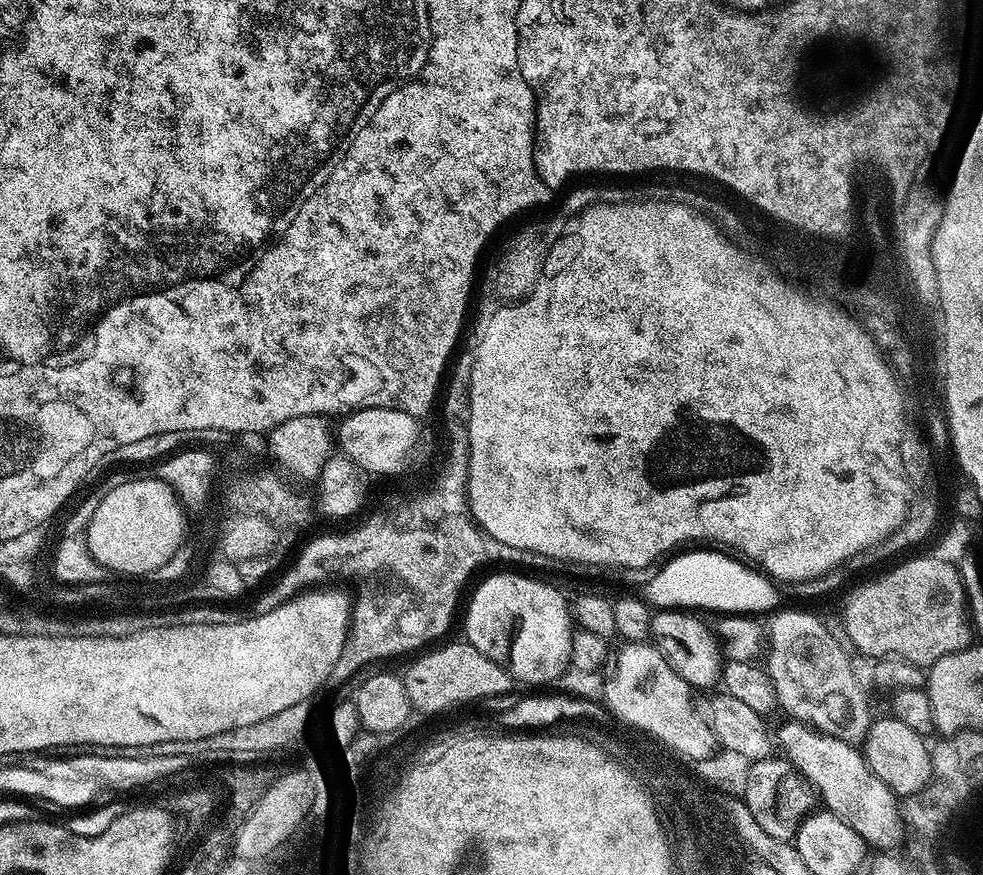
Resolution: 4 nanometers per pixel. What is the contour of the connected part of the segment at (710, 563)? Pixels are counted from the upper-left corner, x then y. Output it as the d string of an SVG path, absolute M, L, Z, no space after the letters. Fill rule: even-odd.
M698 549L683 551L686 553L666 563L649 580L642 594L651 607L660 610L700 610L696 608L702 608L716 610L718 614L748 616L755 614L754 612L768 610L772 612L780 606L778 605L780 596L774 588L775 583L769 577L723 551Z

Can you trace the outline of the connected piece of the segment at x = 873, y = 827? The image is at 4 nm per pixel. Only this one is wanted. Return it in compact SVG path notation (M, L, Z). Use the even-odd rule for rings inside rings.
M799 722L786 723L780 728L780 744L788 748L791 767L809 780L827 811L849 824L868 846L879 842L880 832L901 827L901 809L896 793L868 769L867 760L853 745L817 734Z

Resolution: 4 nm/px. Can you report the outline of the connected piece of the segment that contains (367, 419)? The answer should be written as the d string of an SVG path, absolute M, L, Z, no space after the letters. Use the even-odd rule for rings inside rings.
M398 406L355 409L349 416L338 426L338 444L345 455L371 475L383 473L390 478L403 475L420 440L417 417Z

